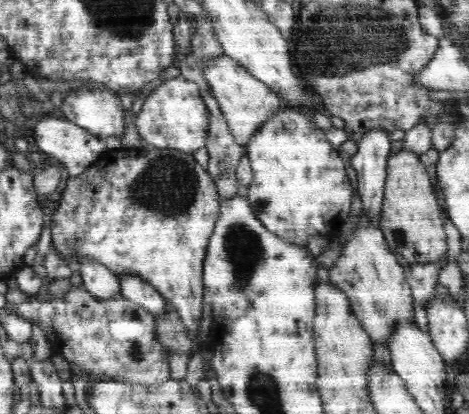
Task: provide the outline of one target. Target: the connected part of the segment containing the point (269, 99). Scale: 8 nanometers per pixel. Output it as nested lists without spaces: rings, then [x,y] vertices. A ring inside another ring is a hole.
[[[226,54],[206,63],[202,77],[208,82],[210,92],[218,101],[218,106],[226,118],[234,140],[243,148],[248,145],[250,139],[254,139],[255,131],[258,131],[262,124],[270,117],[274,117],[276,113],[280,113],[279,95],[272,92],[262,81],[252,76],[242,64]]]

